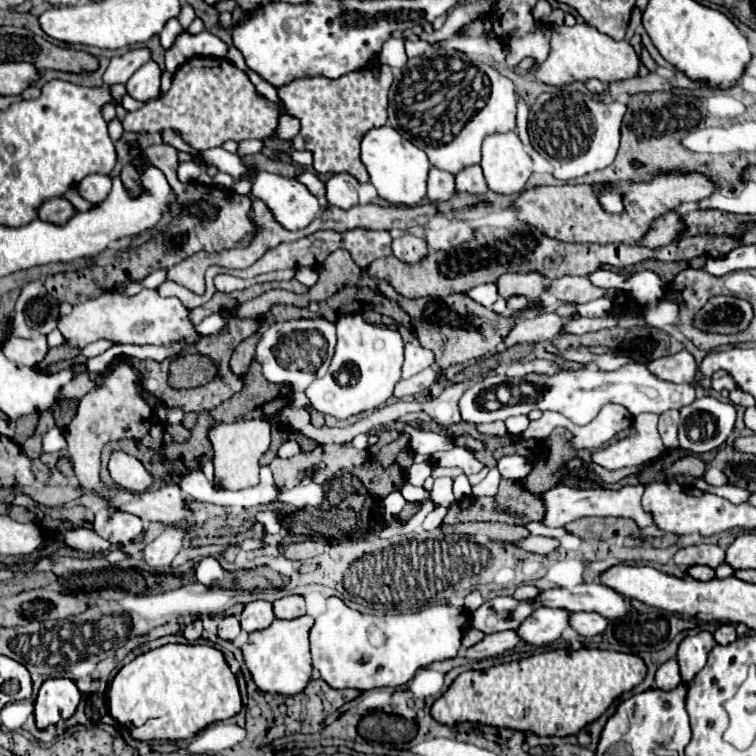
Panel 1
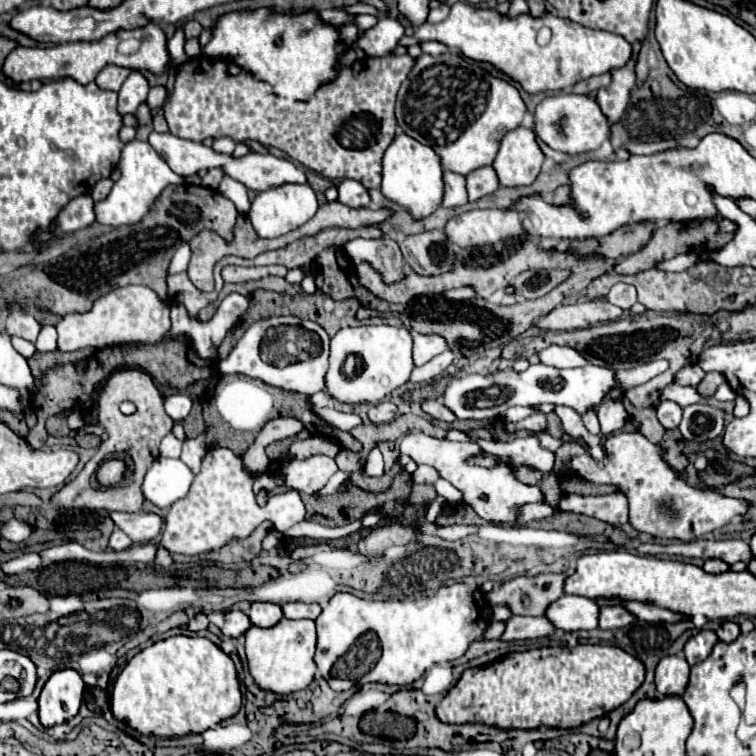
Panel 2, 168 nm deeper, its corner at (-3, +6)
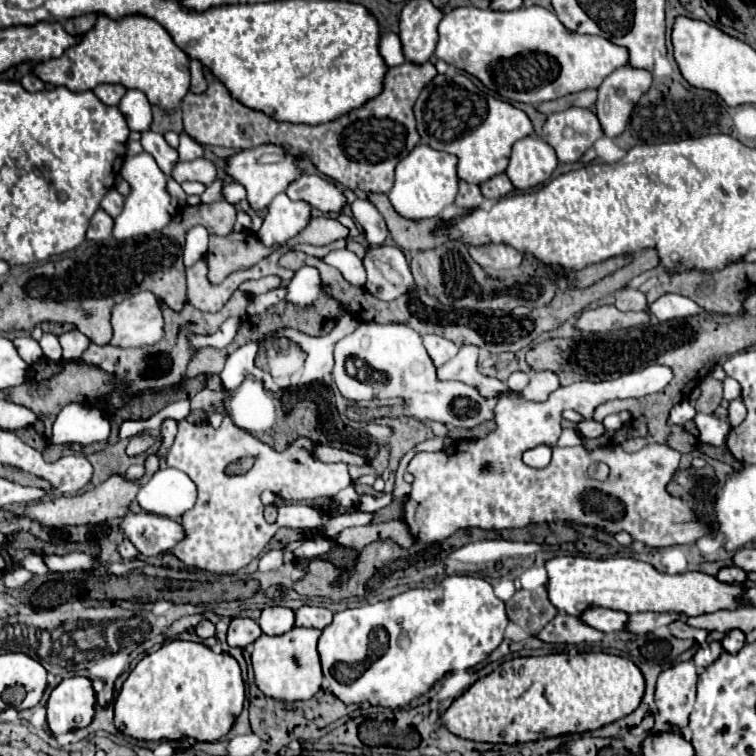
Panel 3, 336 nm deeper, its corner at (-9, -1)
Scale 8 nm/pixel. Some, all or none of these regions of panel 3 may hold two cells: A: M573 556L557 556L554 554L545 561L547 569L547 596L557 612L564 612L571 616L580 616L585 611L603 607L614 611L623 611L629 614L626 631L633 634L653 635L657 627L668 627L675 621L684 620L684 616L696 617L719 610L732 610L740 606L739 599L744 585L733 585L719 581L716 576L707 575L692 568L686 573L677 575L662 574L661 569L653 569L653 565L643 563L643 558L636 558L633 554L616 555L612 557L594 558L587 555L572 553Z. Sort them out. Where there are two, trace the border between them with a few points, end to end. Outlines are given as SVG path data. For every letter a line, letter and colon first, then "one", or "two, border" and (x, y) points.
A: two, border (629, 616), (635, 612), (645, 610), (658, 612), (673, 610), (680, 612), (683, 616)

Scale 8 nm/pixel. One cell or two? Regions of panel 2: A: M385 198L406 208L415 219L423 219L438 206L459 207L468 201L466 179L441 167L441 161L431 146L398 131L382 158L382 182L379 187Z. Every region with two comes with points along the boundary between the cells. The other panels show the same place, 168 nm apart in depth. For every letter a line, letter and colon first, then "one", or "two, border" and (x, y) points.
A: two, border (444, 170), (441, 174), (443, 182), (441, 204)

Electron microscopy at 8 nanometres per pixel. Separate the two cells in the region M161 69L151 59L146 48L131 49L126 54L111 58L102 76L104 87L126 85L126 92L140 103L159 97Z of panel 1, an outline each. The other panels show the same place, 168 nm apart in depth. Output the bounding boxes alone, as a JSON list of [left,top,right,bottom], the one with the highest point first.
[[102,48,151,86],[126,60,161,103]]

